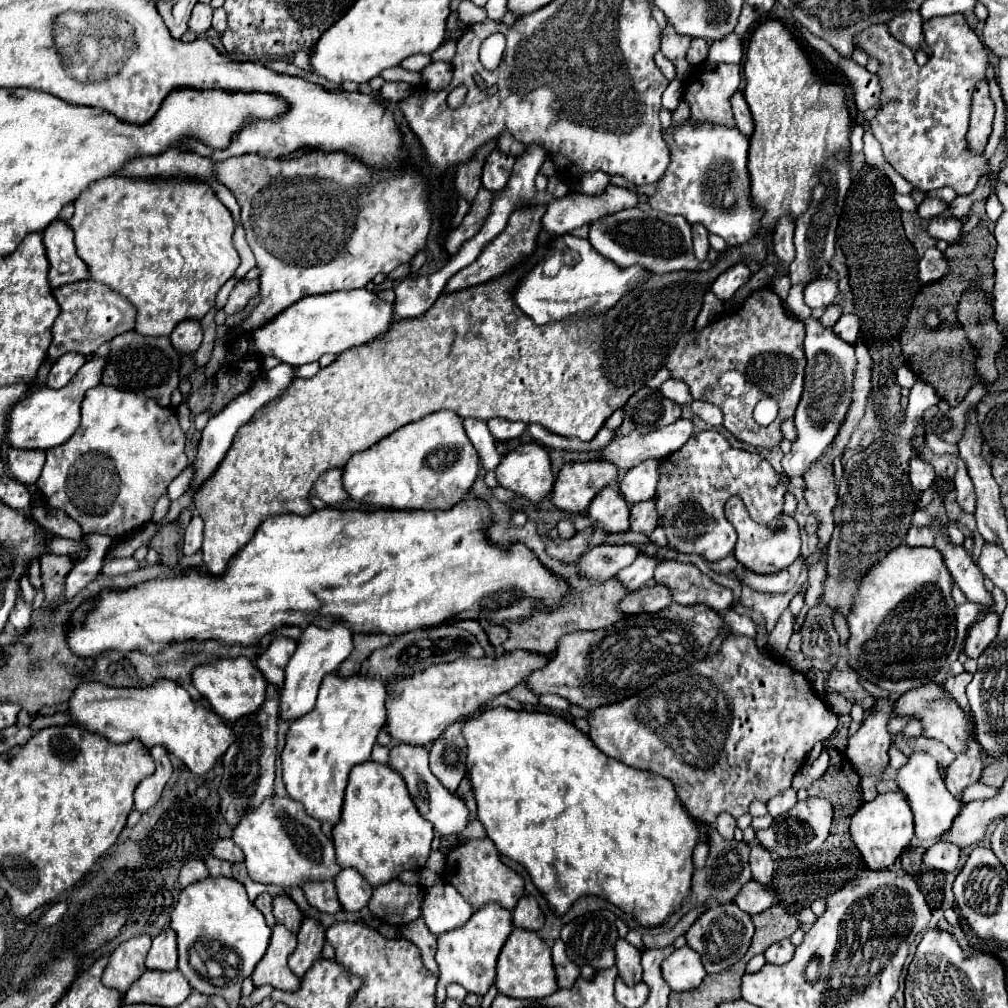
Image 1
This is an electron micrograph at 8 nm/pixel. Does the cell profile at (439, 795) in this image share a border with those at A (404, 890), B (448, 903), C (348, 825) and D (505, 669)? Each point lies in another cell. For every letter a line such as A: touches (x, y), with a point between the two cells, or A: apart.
A: apart
B: apart
C: touches (412, 799)
D: touches (409, 743)

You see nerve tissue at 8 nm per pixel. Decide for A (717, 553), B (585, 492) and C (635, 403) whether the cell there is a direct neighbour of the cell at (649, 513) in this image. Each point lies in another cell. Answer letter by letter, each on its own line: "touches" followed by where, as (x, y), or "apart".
A: touches (657, 511)
B: apart
C: apart

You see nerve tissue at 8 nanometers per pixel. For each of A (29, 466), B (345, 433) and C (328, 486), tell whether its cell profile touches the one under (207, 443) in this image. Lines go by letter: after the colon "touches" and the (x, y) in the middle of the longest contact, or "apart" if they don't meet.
A: apart
B: touches (239, 428)
C: apart

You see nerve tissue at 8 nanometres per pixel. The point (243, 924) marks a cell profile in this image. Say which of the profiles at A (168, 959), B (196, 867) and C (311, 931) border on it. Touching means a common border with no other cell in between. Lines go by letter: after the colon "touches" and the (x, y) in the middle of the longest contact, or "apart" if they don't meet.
A: touches (176, 944)
B: touches (196, 882)
C: apart

